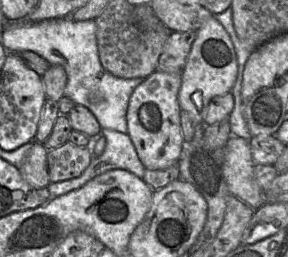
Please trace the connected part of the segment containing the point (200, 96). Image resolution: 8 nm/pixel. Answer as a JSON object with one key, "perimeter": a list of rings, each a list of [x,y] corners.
{"perimeter":[[[211,16],[198,30],[181,73],[178,92],[180,109],[186,111],[195,124],[204,123],[210,100],[215,96],[229,93],[235,84],[238,61],[229,34],[215,16]]]}

